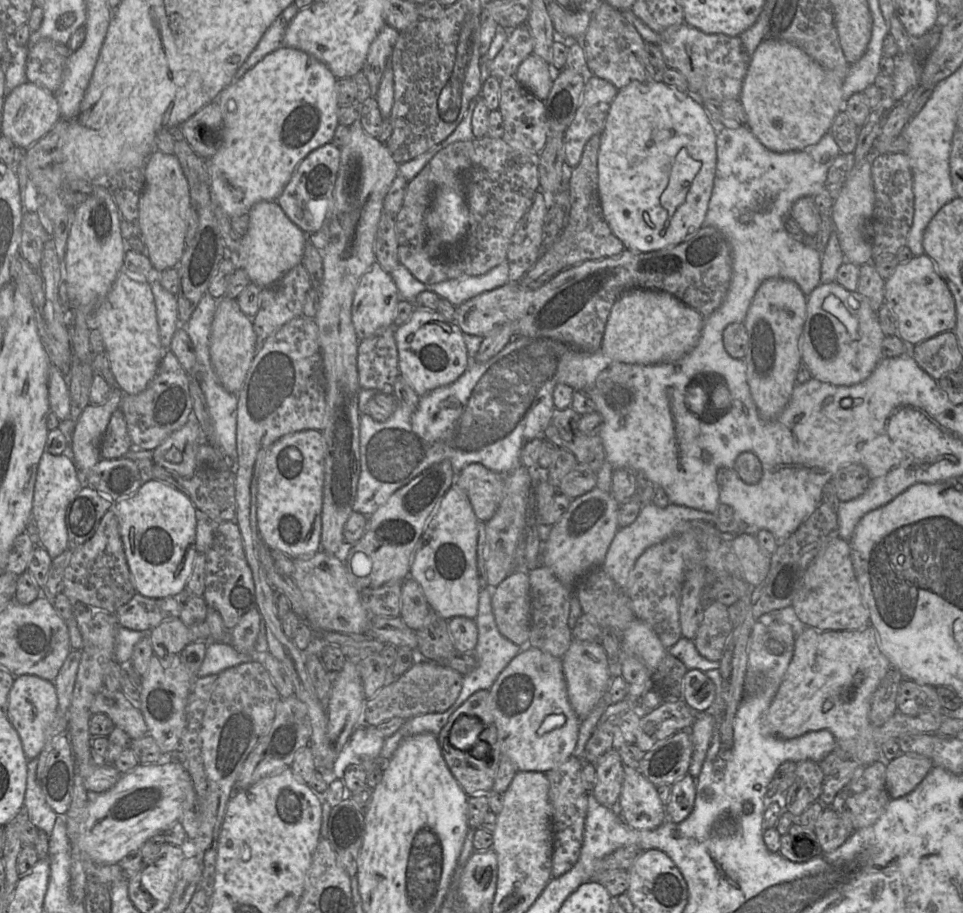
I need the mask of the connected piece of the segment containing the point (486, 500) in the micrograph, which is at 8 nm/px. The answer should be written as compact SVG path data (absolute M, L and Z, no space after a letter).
M471 463L455 475L455 483L467 493L478 520L487 522L494 516L503 493L504 475L480 463Z

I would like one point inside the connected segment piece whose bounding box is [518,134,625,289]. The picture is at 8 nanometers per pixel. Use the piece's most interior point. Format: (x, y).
(586, 235)

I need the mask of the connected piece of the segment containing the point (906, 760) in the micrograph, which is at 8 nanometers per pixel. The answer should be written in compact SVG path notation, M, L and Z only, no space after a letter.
M900 754L886 763L886 789L892 799L911 793L934 767L929 758L918 754Z

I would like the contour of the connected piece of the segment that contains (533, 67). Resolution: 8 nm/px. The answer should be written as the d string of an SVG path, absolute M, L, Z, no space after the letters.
M531 54L520 64L514 77L525 89L544 101L556 79L556 70L539 56Z

